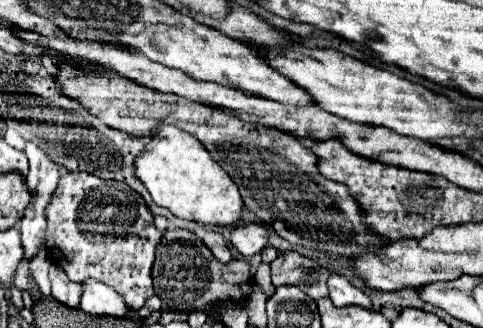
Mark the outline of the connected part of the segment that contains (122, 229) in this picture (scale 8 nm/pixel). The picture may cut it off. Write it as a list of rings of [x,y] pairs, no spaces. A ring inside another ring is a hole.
[[[70,172],[60,178],[46,216],[48,254],[72,282],[82,284],[94,278],[120,292],[132,310],[140,310],[154,296],[150,268],[162,234],[154,226],[154,216],[138,192],[132,192],[126,184],[102,180],[88,172]]]

